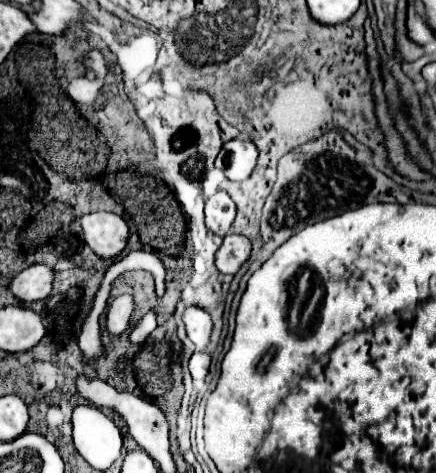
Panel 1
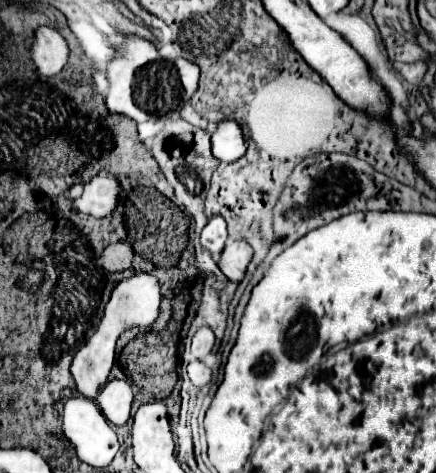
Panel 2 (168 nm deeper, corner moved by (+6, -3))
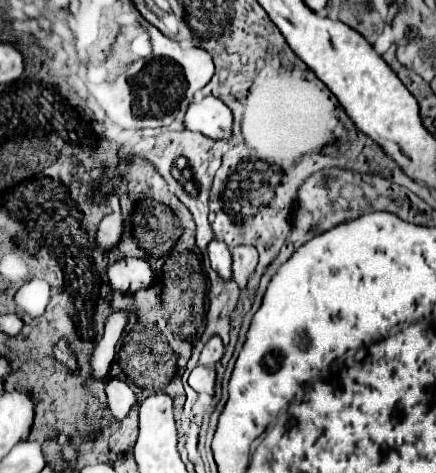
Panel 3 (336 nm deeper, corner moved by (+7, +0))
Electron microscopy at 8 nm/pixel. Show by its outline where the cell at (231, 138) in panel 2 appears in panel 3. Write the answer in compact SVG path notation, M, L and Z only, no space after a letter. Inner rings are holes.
M205 97L199 103L191 103L183 115L183 127L187 131L203 133L211 139L229 139L233 127L231 109L217 97Z

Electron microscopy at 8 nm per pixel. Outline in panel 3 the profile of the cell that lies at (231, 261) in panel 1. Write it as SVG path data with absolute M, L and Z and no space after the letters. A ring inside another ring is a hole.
M241 245L233 249L233 279L243 289L257 267L257 249Z

